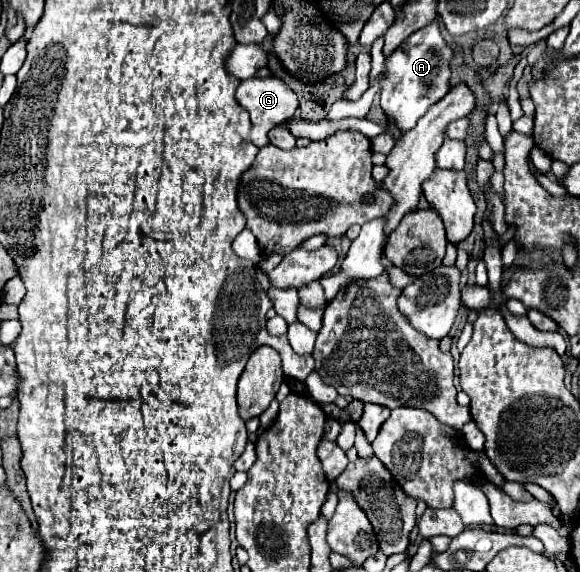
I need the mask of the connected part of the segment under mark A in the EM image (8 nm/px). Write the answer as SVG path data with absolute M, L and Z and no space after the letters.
M439 21L411 35L391 57L385 61L385 77L381 81L381 109L401 129L411 131L423 113L449 91L449 61L453 51L441 37Z

